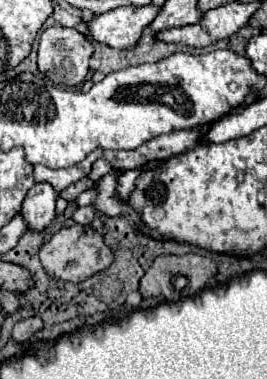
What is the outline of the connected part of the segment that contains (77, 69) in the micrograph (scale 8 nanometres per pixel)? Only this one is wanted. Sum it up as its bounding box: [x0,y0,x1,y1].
[39,26,93,86]

